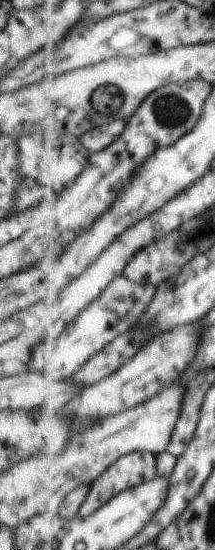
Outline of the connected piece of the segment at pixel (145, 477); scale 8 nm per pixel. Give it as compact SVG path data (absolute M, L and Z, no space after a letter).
M136 451L112 463L94 482L80 507L78 517L88 518L122 491L131 490L158 476L152 453Z

